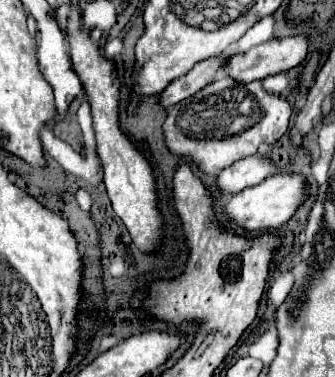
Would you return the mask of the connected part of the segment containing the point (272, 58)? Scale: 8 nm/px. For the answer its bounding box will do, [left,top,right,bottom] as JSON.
[225,36,307,80]

